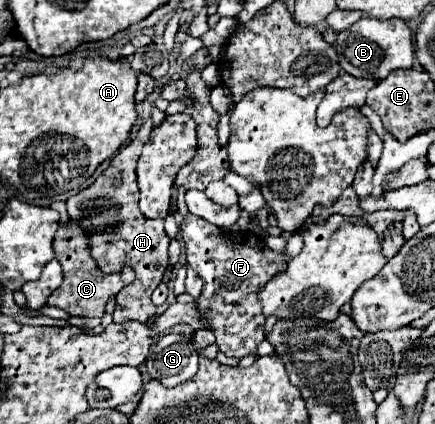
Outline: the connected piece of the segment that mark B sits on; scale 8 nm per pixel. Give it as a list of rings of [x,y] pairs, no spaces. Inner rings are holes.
[[[364,17],[356,21],[350,29],[338,33],[336,39],[336,53],[340,67],[354,77],[376,77],[382,81],[394,69],[410,69],[414,63],[414,49],[412,49],[412,33],[402,19],[386,19],[378,21],[372,17]]]

